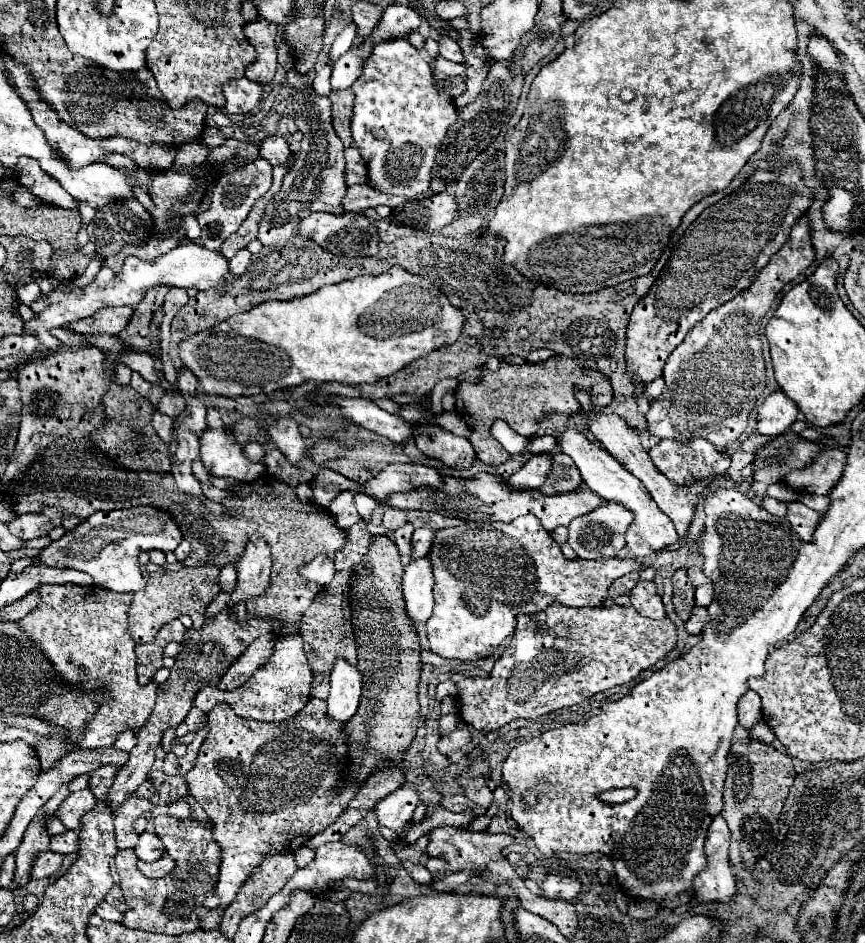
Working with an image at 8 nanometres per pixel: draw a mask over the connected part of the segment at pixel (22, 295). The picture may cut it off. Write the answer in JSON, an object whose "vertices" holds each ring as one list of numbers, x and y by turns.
{"vertices":[[17,282,16,287,19,300,25,304,31,304,33,300,41,298,41,290,35,282]]}

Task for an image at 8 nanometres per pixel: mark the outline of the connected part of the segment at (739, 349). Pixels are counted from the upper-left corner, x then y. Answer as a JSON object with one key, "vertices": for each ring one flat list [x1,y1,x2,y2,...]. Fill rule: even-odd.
{"vertices":[[803,214,793,226,789,240,777,254,773,254,751,286,711,310,709,316,687,332,685,340,673,350,665,364,663,394,651,402,647,412,649,430,657,438,671,438,679,442,705,438,713,442,717,450,727,450,727,446,741,436,759,394,765,390,765,362,759,334,761,320,781,288,809,268,813,260,815,250,811,242,811,228]]}

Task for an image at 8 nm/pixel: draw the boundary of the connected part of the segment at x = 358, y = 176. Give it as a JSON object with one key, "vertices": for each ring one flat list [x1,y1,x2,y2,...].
{"vertices":[[355,146,347,148,345,150,345,186,353,186,353,184,365,184,369,186,369,180,367,180,367,166,365,166,365,160,361,158,359,150]]}

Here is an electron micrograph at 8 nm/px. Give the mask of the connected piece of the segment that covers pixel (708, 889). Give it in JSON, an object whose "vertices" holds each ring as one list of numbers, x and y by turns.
{"vertices":[[715,816,709,826,705,852,707,852,707,868,699,872,695,878,695,886,693,886,695,896,699,902,731,904,737,894,737,888,727,858,729,828,721,816]]}

